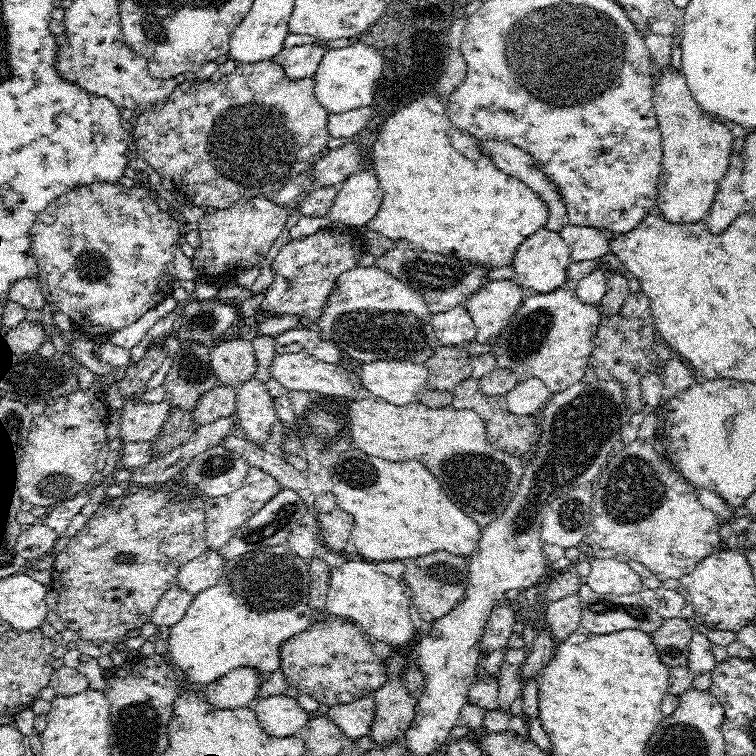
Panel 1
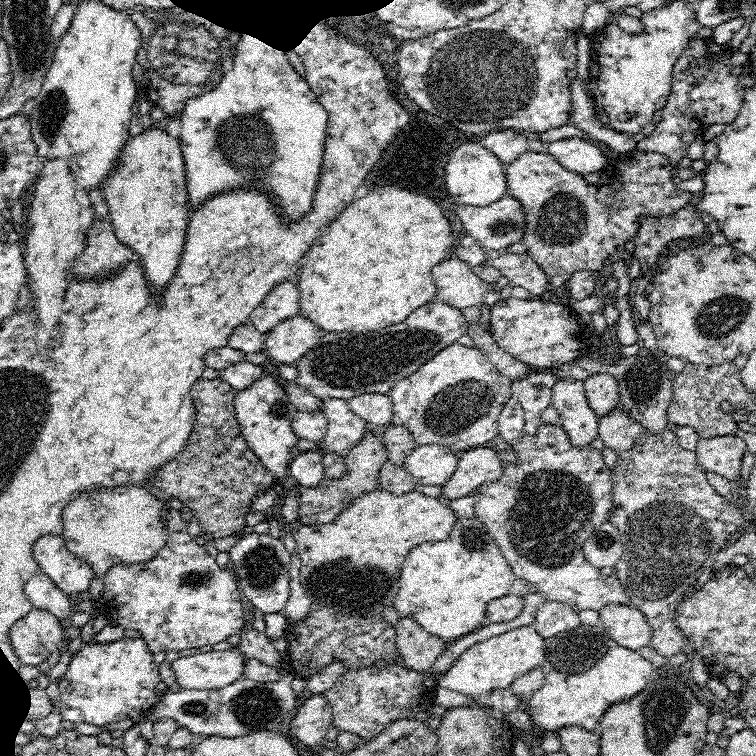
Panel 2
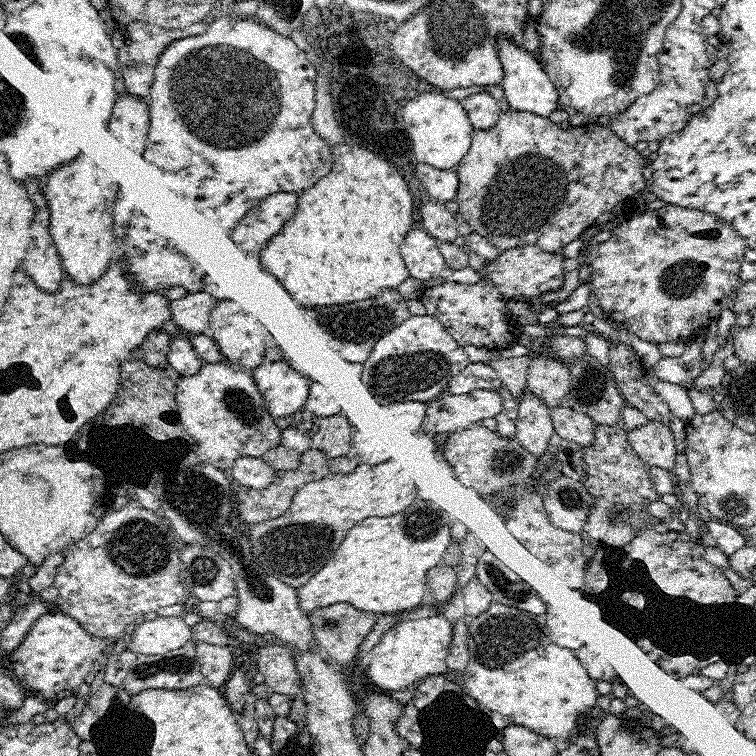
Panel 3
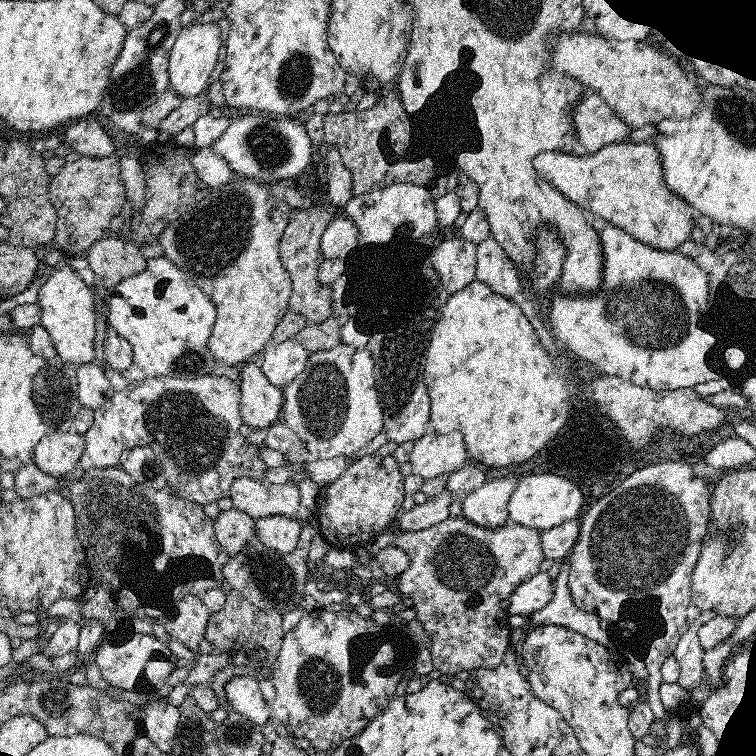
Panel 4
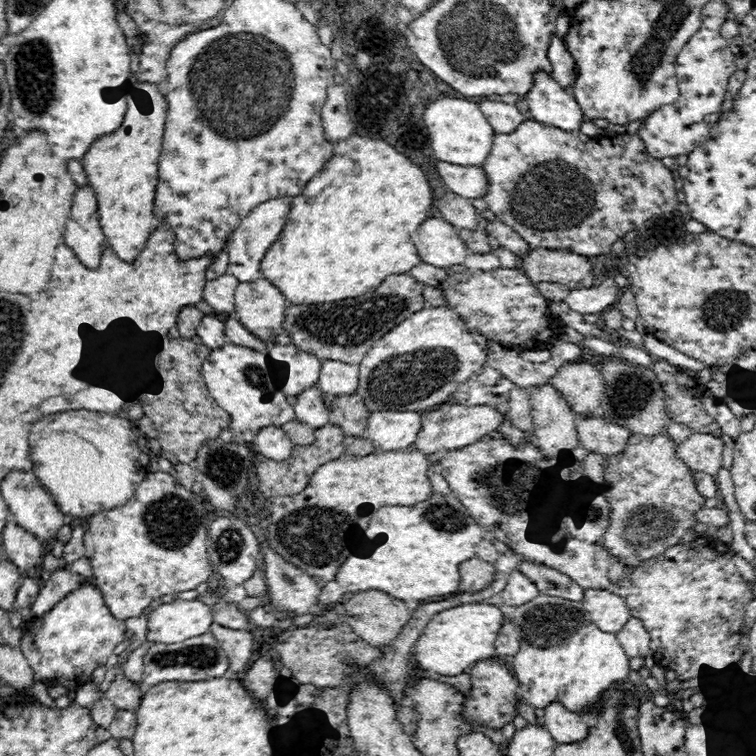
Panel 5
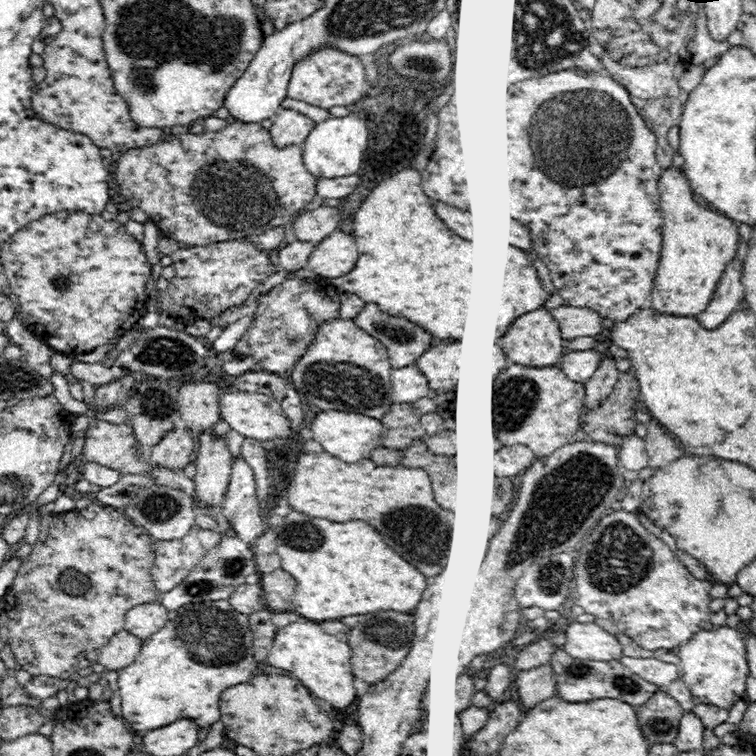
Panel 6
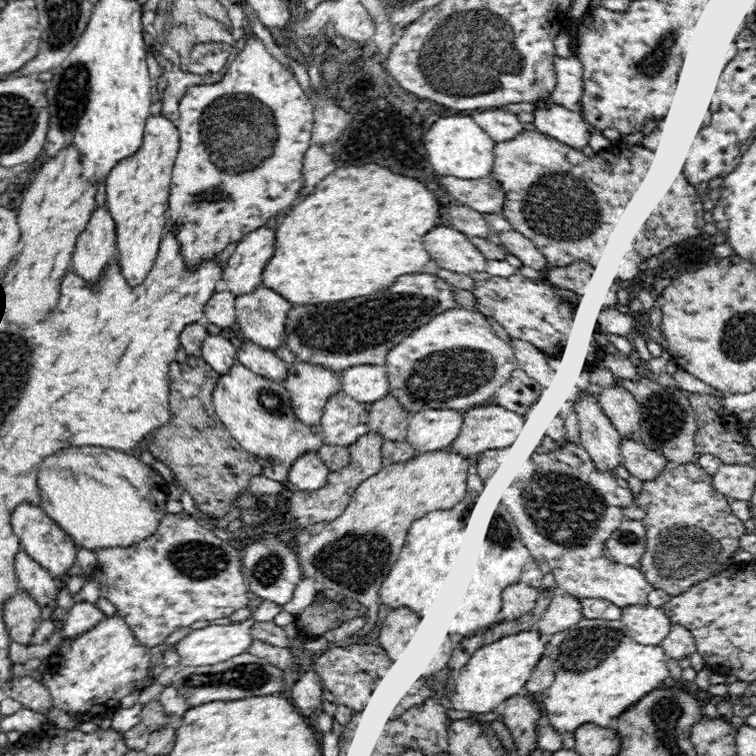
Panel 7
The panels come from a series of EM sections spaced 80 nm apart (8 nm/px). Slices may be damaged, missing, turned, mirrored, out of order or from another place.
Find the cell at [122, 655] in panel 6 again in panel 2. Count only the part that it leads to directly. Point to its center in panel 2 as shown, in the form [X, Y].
[672, 525]

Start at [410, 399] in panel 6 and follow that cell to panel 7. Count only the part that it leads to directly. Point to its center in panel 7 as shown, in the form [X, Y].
[370, 384]

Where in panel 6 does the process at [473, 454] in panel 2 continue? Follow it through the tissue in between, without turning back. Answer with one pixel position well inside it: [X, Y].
[256, 416]

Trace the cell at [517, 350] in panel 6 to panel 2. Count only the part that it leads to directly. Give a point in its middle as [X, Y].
[290, 342]

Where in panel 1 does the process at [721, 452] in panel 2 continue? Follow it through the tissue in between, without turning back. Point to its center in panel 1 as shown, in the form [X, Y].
[142, 423]

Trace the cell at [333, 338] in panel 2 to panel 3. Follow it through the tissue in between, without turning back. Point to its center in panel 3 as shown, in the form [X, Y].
[350, 333]

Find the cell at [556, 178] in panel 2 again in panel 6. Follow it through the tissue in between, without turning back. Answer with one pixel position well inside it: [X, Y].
[226, 185]

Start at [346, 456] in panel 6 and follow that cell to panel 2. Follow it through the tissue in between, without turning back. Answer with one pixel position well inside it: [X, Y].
[432, 465]

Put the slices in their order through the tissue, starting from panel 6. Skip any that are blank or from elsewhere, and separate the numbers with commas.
6, 1, 3, 5, 7, 4, 2

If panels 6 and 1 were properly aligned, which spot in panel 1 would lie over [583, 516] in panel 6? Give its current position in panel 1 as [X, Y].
[597, 454]

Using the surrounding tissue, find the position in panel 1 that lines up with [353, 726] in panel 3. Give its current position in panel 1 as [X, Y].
[425, 678]

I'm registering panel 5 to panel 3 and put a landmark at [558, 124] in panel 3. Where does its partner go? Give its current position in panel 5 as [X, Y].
[580, 135]

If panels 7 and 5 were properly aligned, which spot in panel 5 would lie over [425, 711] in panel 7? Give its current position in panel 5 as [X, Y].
[382, 668]

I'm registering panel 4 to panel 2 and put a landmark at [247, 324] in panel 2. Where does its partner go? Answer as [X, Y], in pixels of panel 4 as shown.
[491, 233]

